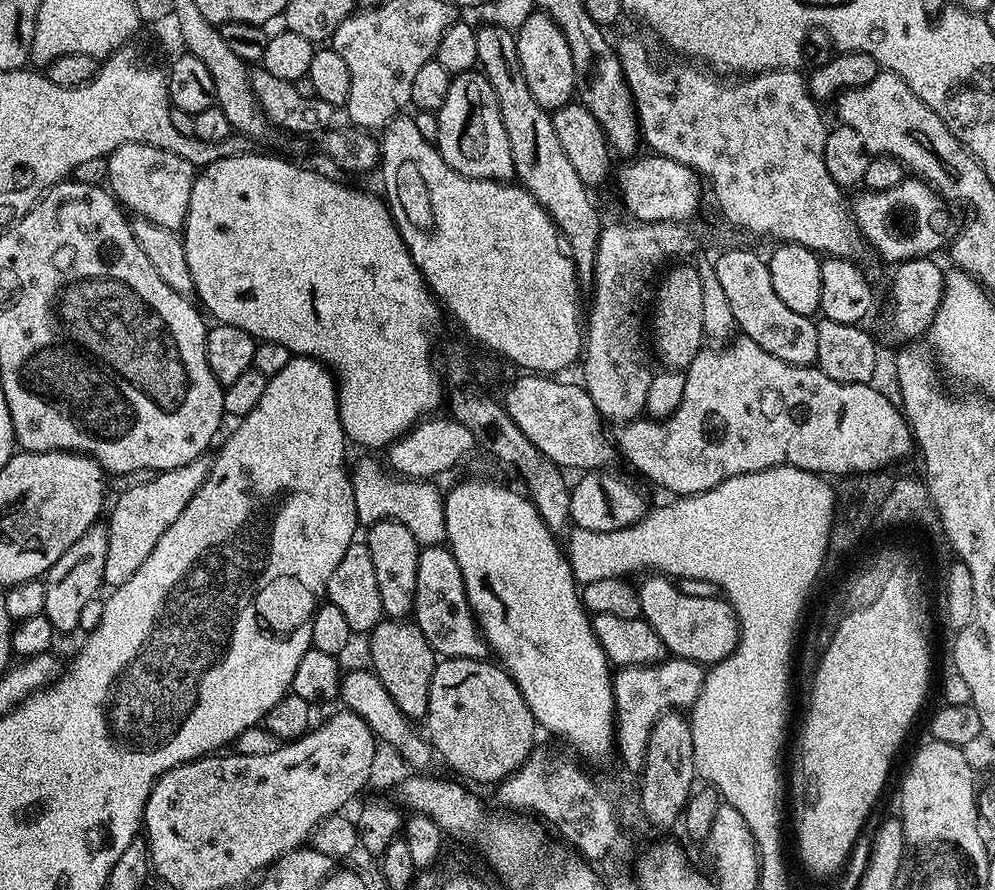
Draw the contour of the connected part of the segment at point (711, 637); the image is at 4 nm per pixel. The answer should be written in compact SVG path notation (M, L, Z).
M663 574L649 577L649 580L639 581L638 584L640 615L654 630L654 634L662 638L665 649L673 657L705 666L727 661L728 655L740 643L740 620L731 603L724 598L715 600L712 596L683 592L679 583Z

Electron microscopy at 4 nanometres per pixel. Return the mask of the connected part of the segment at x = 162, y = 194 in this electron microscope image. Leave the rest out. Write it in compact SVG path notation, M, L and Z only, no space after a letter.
M124 144L107 156L106 164L107 187L125 209L133 208L137 217L158 222L158 226L183 229L194 179L194 169L190 162L158 146Z

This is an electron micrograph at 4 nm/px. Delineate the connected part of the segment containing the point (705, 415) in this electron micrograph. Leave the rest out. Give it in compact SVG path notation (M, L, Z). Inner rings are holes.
M741 335L740 340L733 342L729 348L705 347L700 355L694 358L694 362L688 365L684 381L686 390L682 394L682 402L678 410L672 412L667 418L641 418L639 420L629 420L621 423L620 428L614 432L614 443L621 457L625 456L642 475L648 480L653 480L660 488L665 488L668 492L673 492L673 497L696 496L699 492L710 490L722 482L726 482L735 476L750 474L751 472L761 472L767 468L799 468L802 472L815 472L817 474L827 474L829 477L842 476L841 478L852 478L857 474L868 472L879 472L891 469L891 464L896 464L899 460L904 460L914 452L914 437L912 427L908 425L908 420L904 417L903 411L898 407L897 401L888 396L883 396L872 384L843 384L834 382L821 372L816 366L794 366L790 362L782 362L782 358L774 358L774 354L766 354L758 342L754 342L750 337Z

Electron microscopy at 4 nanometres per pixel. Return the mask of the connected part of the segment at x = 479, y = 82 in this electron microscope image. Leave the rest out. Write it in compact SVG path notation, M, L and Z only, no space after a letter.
M479 70L458 72L452 76L450 90L446 90L446 102L436 113L438 138L434 142L442 158L458 174L479 180L511 181L514 162L510 154L510 142L506 138L506 126L502 126L502 114L498 98L490 82Z

